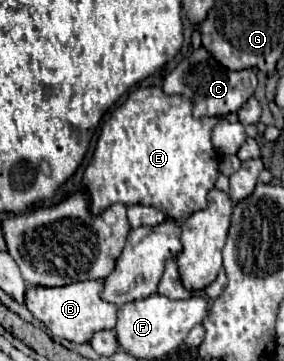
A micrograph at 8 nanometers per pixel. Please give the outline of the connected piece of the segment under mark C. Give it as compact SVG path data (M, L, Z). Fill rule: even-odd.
M198 49L190 59L178 63L178 67L164 79L164 93L184 95L194 103L194 115L226 115L236 113L256 91L256 69L230 71L216 63L206 49Z

